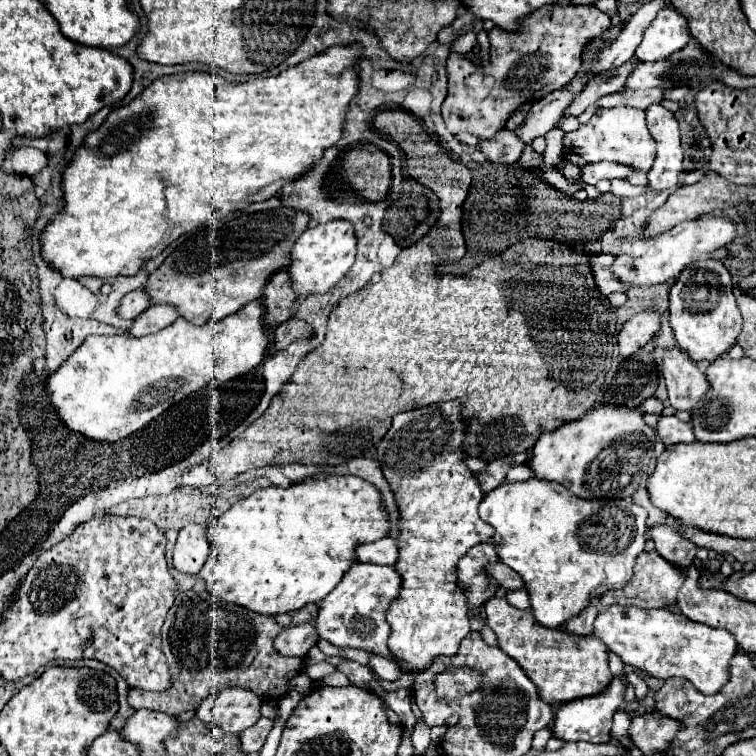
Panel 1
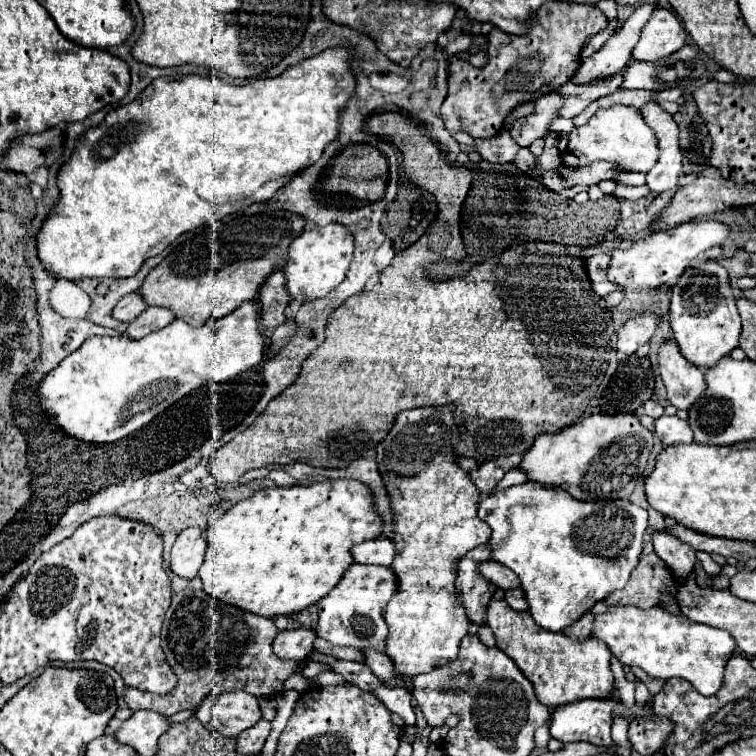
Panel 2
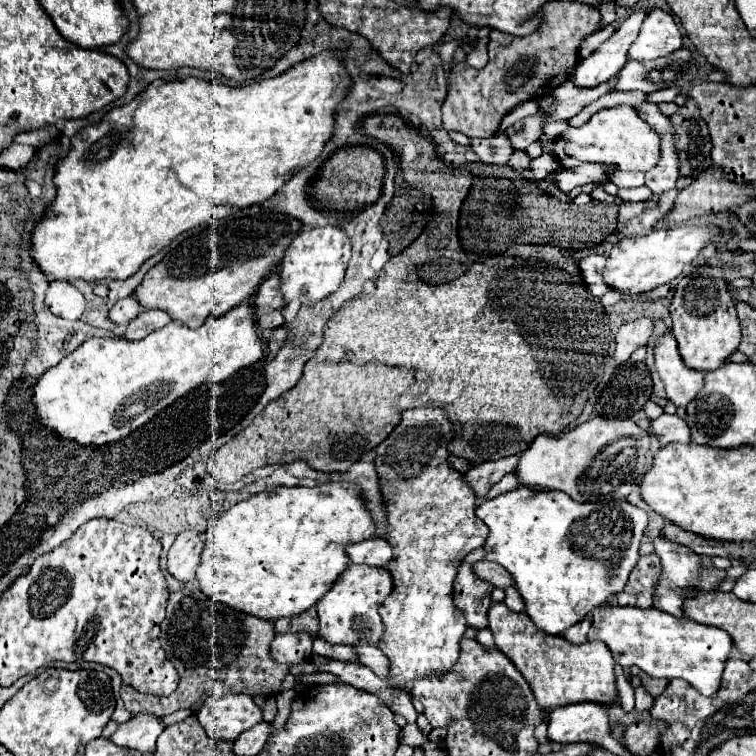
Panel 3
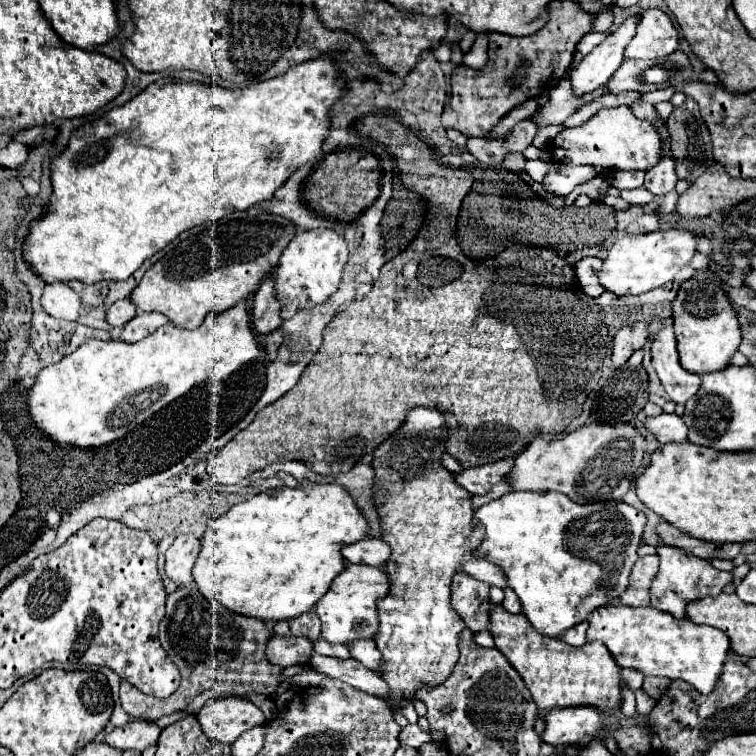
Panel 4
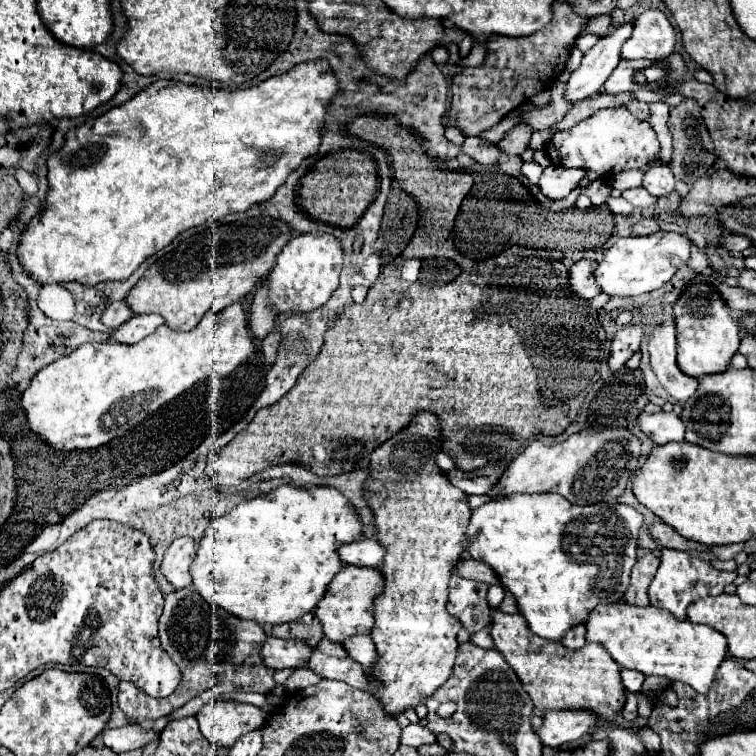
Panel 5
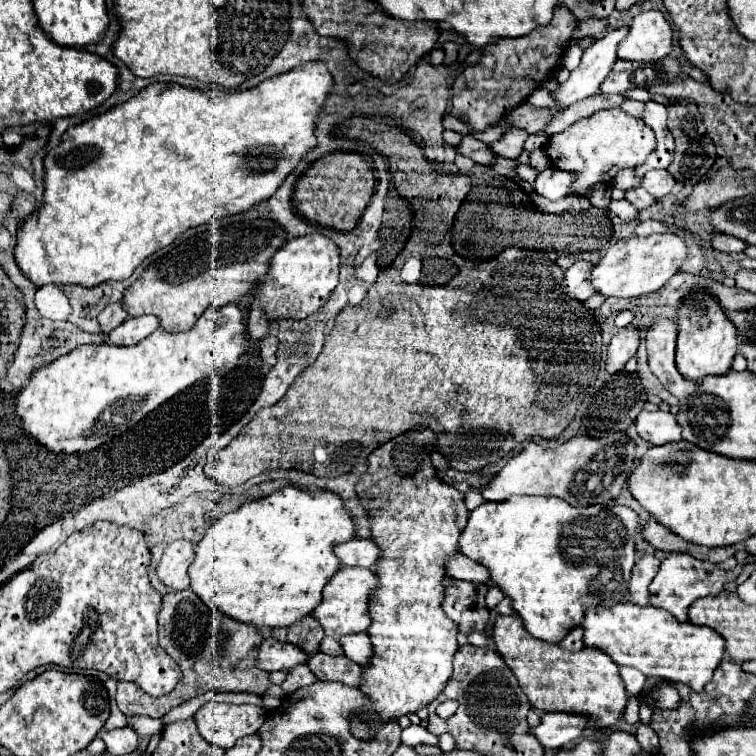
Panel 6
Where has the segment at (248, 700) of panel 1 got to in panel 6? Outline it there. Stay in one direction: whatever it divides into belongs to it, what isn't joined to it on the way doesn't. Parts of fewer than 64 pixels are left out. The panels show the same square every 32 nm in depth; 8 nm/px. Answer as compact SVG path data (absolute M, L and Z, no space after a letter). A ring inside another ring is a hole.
M208 702L196 710L192 716L198 732L218 748L232 748L236 740L256 734L266 718L262 706L252 704L224 704Z

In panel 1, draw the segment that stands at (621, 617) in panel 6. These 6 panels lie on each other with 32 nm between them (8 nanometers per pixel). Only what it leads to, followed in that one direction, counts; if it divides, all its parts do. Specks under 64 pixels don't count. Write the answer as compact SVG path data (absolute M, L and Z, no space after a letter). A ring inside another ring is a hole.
M618 604L600 608L594 620L594 636L624 664L632 664L662 680L672 676L690 680L702 694L716 694L726 684L728 662L738 652L738 644L730 632L692 622L684 614L666 608L642 610Z

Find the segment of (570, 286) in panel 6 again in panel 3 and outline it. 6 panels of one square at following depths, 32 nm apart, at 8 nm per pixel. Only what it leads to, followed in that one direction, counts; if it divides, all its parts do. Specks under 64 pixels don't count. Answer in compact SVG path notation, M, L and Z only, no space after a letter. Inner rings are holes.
M592 254L592 256L586 256L584 260L578 262L578 268L580 268L580 276L582 276L582 282L586 284L588 292L592 296L602 296L606 294L606 284L602 282L602 266L604 266L606 258L604 256L598 256L598 254Z

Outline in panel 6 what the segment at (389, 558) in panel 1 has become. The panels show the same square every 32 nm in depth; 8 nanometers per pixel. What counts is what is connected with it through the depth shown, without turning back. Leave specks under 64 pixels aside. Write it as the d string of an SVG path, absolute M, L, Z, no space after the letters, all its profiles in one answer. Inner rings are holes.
M360 538L334 546L334 554L344 566L360 566L372 570L374 562L378 562L378 546L374 546L370 540Z

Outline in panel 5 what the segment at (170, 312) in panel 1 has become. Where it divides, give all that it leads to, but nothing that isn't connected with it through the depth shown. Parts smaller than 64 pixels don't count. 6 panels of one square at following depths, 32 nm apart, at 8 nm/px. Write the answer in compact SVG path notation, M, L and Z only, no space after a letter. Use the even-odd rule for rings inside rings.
M156 314L132 316L128 322L124 322L122 326L118 326L118 330L112 332L110 340L120 344L136 344L148 334L152 334L158 326L162 326L162 318L158 318Z

